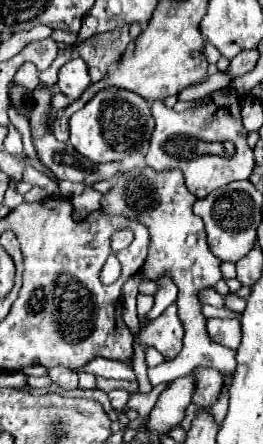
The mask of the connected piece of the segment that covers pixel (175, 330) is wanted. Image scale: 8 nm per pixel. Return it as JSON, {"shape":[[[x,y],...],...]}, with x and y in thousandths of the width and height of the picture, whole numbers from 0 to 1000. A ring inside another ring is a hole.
{"shape":[[[654,682],[601,718],[578,718],[563,727],[532,727],[525,741],[525,773],[555,791],[563,782],[586,782],[624,800],[624,809],[669,804],[692,786],[692,727],[669,705],[669,687]]]}

